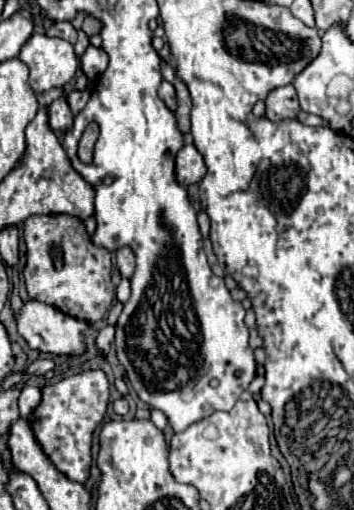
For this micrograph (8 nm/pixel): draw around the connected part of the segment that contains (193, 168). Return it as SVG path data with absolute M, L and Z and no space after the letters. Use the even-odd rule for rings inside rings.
M185 144L177 152L175 162L177 162L177 166L175 166L177 182L183 184L183 186L197 184L205 176L205 172L207 172L205 160L203 160L203 156L199 154L199 150L193 144Z

